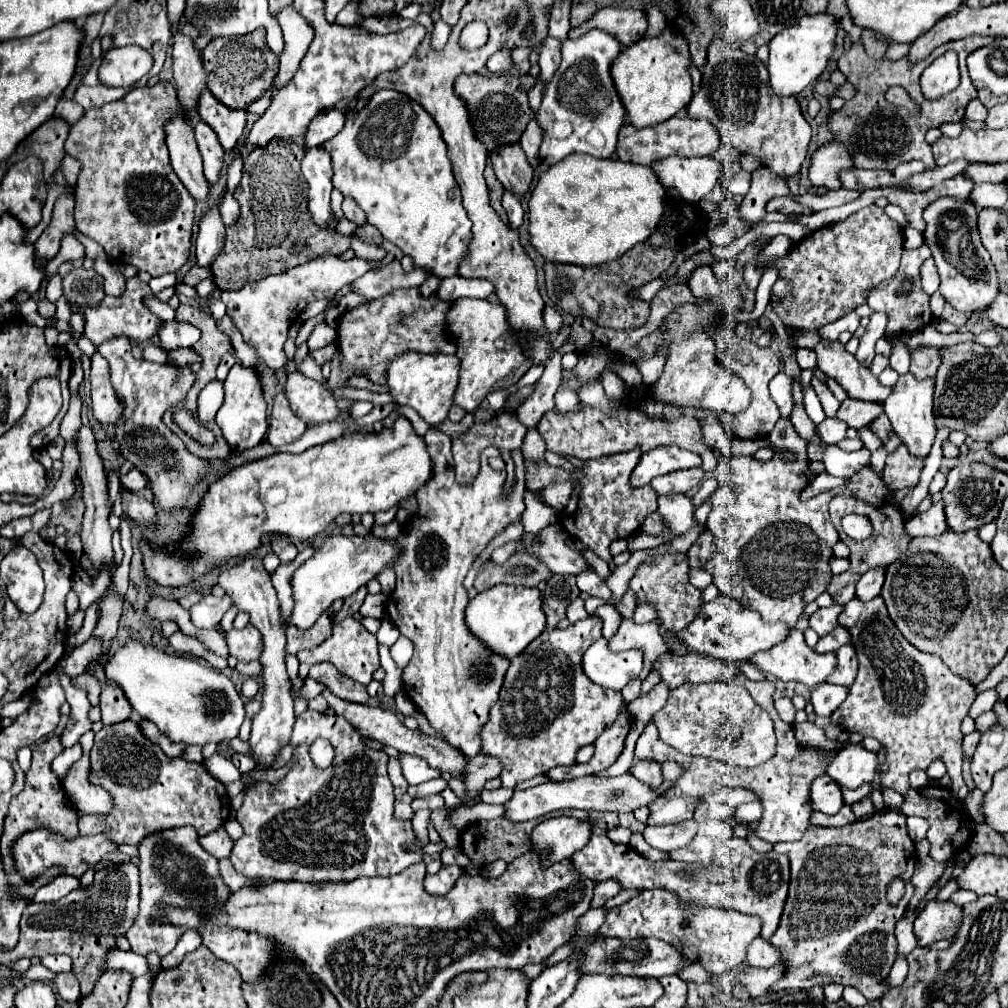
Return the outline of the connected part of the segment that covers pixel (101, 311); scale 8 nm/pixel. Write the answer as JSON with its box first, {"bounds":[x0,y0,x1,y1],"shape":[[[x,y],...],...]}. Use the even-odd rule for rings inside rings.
{"bounds":[69,278,161,346],"shape":[[[131,278],[131,280],[127,280],[127,290],[121,298],[105,296],[103,302],[99,302],[97,306],[69,304],[69,308],[71,308],[71,312],[81,312],[85,316],[83,336],[89,338],[95,346],[99,346],[103,340],[109,340],[111,336],[127,336],[135,342],[147,342],[151,336],[157,334],[157,330],[161,326],[161,320],[157,316],[153,316],[143,304],[143,298],[149,294],[151,294],[151,288],[145,282],[139,282],[139,278]]]}

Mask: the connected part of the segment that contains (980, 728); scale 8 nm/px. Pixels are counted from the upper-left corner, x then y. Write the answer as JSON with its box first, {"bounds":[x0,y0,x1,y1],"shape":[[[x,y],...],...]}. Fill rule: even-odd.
{"bounds":[975,710,997,732],"shape":[[[989,710],[989,712],[981,714],[981,716],[975,720],[975,730],[977,730],[977,732],[987,732],[995,722],[997,722],[997,716],[995,716],[993,710]]]}

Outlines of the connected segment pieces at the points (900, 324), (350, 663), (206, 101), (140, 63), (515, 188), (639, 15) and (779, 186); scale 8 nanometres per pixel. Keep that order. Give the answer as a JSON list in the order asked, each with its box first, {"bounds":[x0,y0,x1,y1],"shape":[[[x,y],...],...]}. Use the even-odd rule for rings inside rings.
[{"bounds":[867,244,931,336],"shape":[[[927,244],[919,246],[917,250],[903,250],[903,258],[901,258],[901,264],[903,264],[903,276],[899,280],[887,280],[887,282],[881,282],[879,288],[871,290],[871,296],[867,298],[867,304],[873,308],[873,310],[881,310],[889,316],[889,324],[887,324],[887,336],[895,336],[895,334],[903,334],[903,332],[915,332],[915,330],[921,330],[923,326],[927,326],[931,322],[931,308],[929,308],[929,296],[923,292],[921,288],[921,274],[919,274],[919,268],[921,264],[931,256],[931,250]],[[907,286],[907,294],[901,292],[901,288]]]},{"bounds":[299,616,379,684],"shape":[[[347,616],[335,624],[331,638],[327,638],[321,646],[299,652],[299,678],[307,678],[307,670],[311,668],[311,664],[331,662],[345,676],[349,676],[361,684],[369,684],[373,680],[373,672],[379,668],[377,648],[379,648],[379,642],[377,642],[375,634],[367,632],[365,626],[359,620],[355,620],[353,616]]]},{"bounds":[197,88,247,152],"shape":[[[207,88],[201,92],[197,102],[197,114],[205,120],[219,136],[221,146],[229,152],[235,148],[239,136],[243,134],[247,114],[245,110],[233,110],[223,106]]]},{"bounds":[99,46,153,86],"shape":[[[123,46],[111,48],[101,66],[99,80],[105,86],[133,86],[139,78],[143,78],[153,66],[151,54],[139,46]]]},{"bounds":[491,144,533,196],"shape":[[[519,144],[499,146],[499,150],[491,154],[491,164],[505,190],[511,190],[513,194],[519,196],[523,196],[529,190],[533,168],[529,166],[525,152]]]},{"bounds":[569,6,647,48],"shape":[[[603,6],[599,8],[591,20],[585,24],[571,28],[569,38],[581,38],[587,30],[603,30],[613,34],[619,40],[621,48],[631,46],[647,32],[647,16],[643,10],[637,8],[617,8],[617,6]]]},{"bounds":[739,168,793,224],"shape":[[[769,168],[755,170],[751,174],[751,188],[749,188],[749,192],[745,194],[745,198],[743,198],[741,206],[739,206],[743,218],[749,224],[759,222],[767,214],[765,212],[765,204],[771,198],[775,198],[775,196],[783,196],[785,194],[785,188],[787,188],[787,196],[793,198],[793,194],[789,192],[787,182],[781,176],[777,176]]]}]

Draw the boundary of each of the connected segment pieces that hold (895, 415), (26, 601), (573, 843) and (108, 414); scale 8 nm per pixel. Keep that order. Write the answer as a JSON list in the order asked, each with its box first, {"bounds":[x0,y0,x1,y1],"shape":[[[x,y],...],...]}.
[{"bounds":[883,374,935,458],"shape":[[[905,374],[899,378],[899,382],[893,388],[893,394],[885,400],[883,406],[885,414],[891,420],[893,432],[901,438],[901,442],[907,446],[911,456],[925,458],[933,446],[935,440],[935,416],[933,416],[933,378],[917,380],[911,374]]]},{"bounds":[1,550,45,614],"shape":[[[13,550],[13,552],[9,552],[9,556],[5,556],[5,560],[1,562],[1,580],[5,582],[7,594],[15,602],[19,612],[31,614],[41,606],[43,590],[45,590],[43,572],[41,572],[41,568],[37,564],[37,558],[29,550]]]},{"bounds":[531,816,591,868],"shape":[[[569,816],[543,820],[531,834],[531,850],[537,854],[545,854],[539,864],[547,868],[555,862],[571,858],[575,850],[583,848],[591,838],[591,826],[591,820],[581,822]]]},{"bounds":[91,354,123,426],"shape":[[[101,354],[91,358],[91,400],[93,416],[101,424],[115,426],[123,416],[123,402],[109,382],[109,366]]]}]

